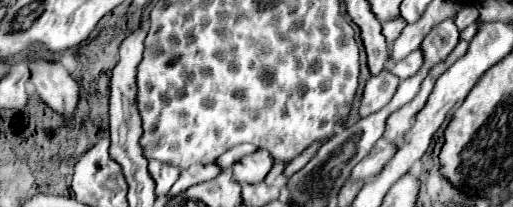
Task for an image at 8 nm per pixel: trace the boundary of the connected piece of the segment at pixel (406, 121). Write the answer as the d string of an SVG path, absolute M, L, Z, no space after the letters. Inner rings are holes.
M460 40L460 44L454 48L454 52L452 52L444 62L436 64L436 66L430 70L428 78L422 82L422 90L418 92L418 96L416 96L410 104L406 104L402 110L394 112L394 114L388 118L388 122L386 122L386 138L388 138L388 140L398 142L398 140L406 134L406 130L412 126L414 116L416 116L416 114L420 112L420 108L426 104L426 100L428 100L428 96L430 96L430 92L432 92L436 80L450 68L450 64L454 64L460 56L466 54L466 48L468 48L468 42L466 42L466 40Z

